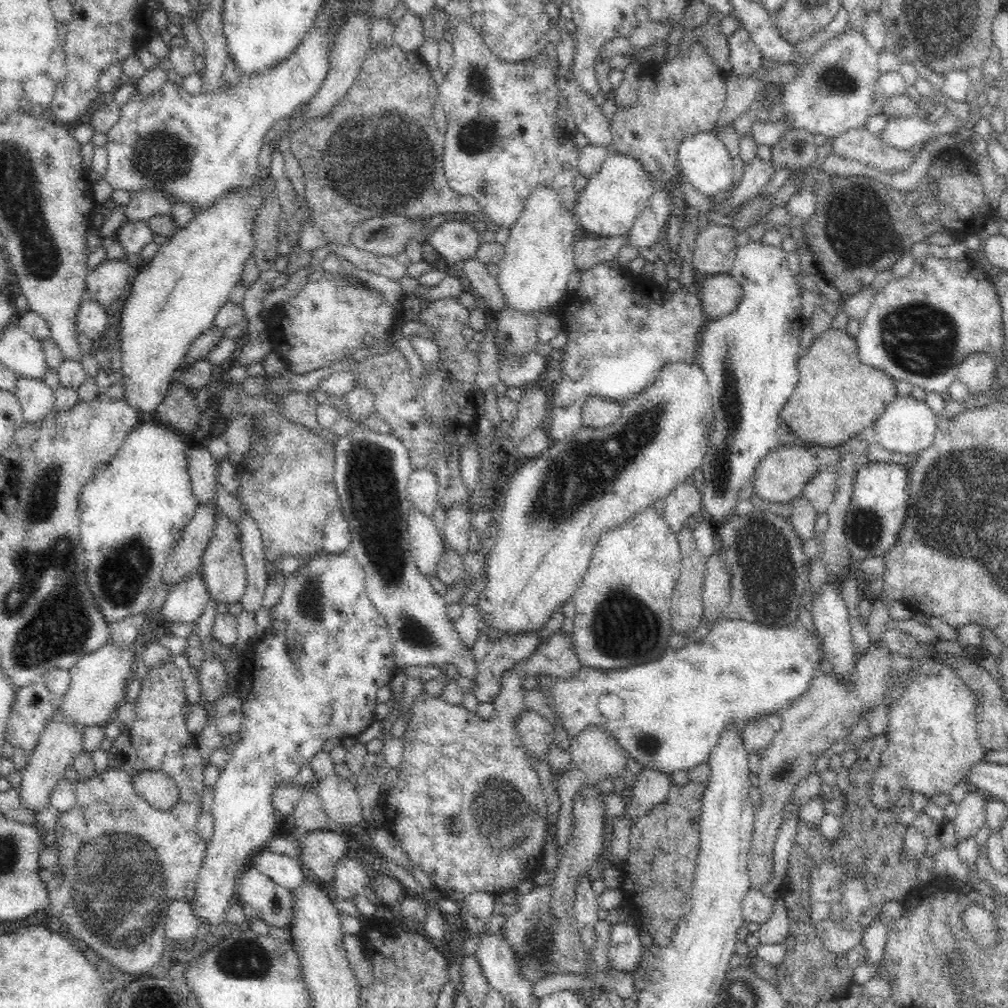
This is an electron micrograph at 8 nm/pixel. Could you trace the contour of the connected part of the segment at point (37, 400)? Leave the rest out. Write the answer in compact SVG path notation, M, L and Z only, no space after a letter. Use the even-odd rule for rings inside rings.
M19 378L15 396L22 408L23 422L33 428L38 428L53 412L54 393L44 381Z

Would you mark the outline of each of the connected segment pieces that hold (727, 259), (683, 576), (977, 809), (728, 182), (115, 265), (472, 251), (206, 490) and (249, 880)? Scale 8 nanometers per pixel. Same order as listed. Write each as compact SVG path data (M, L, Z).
M709 223L698 233L694 246L694 268L700 278L728 275L734 266L737 246L728 226Z
M688 526L679 530L675 537L677 538L681 554L681 571L678 582L672 594L671 600L671 623L674 633L687 635L694 632L703 618L703 592L704 578L706 578L706 559L702 557L696 549L696 538L694 531Z
M980 791L967 793L963 802L958 804L959 812L956 820L948 826L950 845L974 837L978 829L987 824L988 796Z
M700 132L684 140L678 148L677 159L684 182L688 182L692 188L704 196L711 198L718 193L727 193L734 183L732 155L714 132Z
M126 258L102 261L86 276L86 300L98 301L105 307L118 302L130 286L128 280L133 272Z
M447 221L436 227L428 240L449 263L456 268L461 261L476 258L482 246L481 233L472 224L463 221Z
M204 447L188 449L188 475L190 476L191 493L198 504L214 498L218 462Z
M247 865L238 877L237 891L239 902L258 910L269 927L288 928L293 915L292 889L283 889L256 867Z

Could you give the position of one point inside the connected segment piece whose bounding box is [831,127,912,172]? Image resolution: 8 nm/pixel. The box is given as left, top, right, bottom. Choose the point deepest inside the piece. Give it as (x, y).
(860, 145)

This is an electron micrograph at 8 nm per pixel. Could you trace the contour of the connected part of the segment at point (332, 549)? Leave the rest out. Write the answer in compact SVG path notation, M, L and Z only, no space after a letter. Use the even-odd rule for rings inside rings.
M334 510L326 522L324 522L324 534L321 550L325 554L342 554L351 552L352 539L350 538L350 525L345 514L340 510Z

